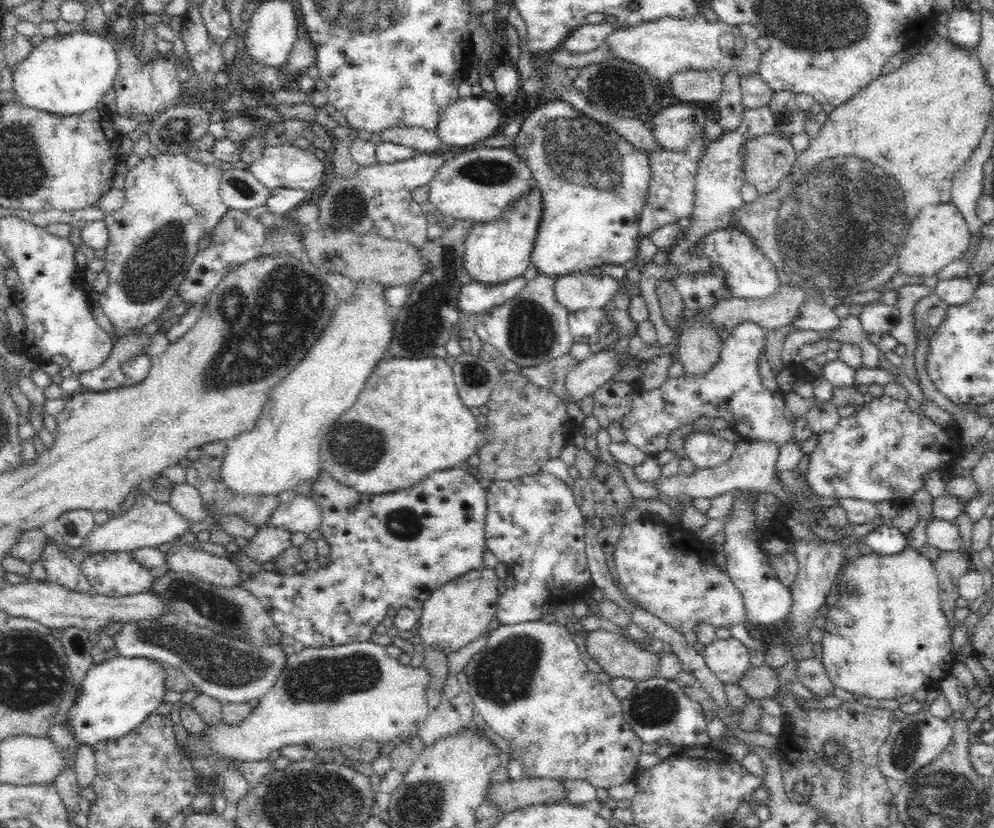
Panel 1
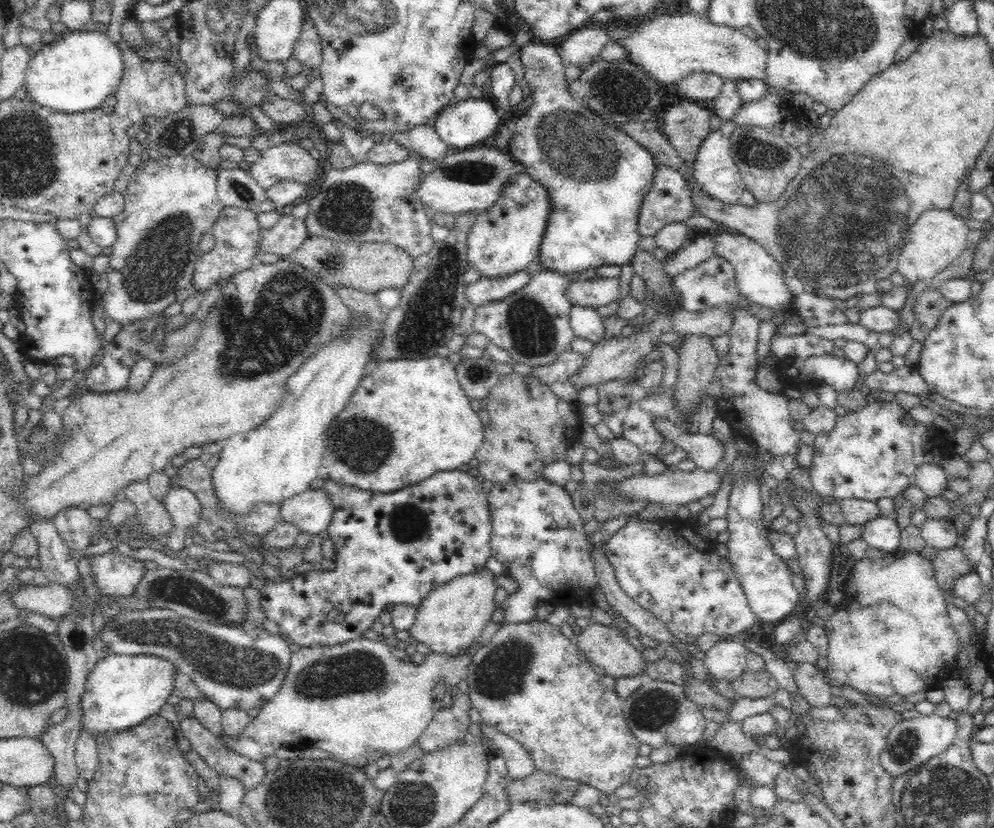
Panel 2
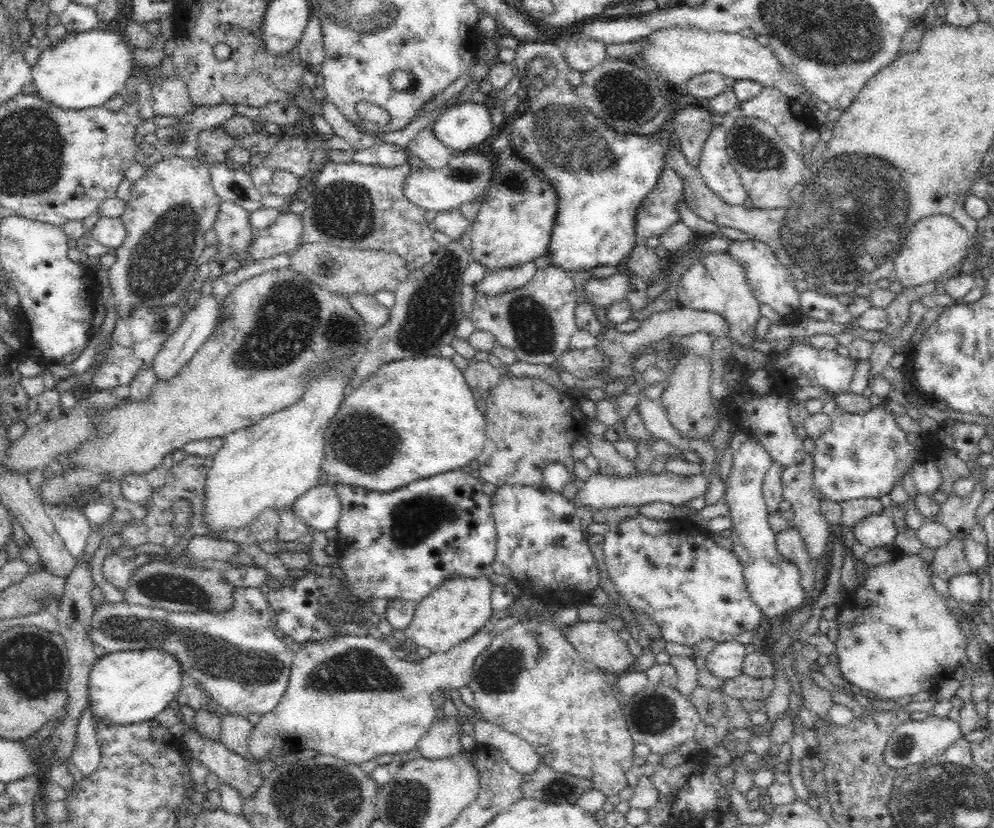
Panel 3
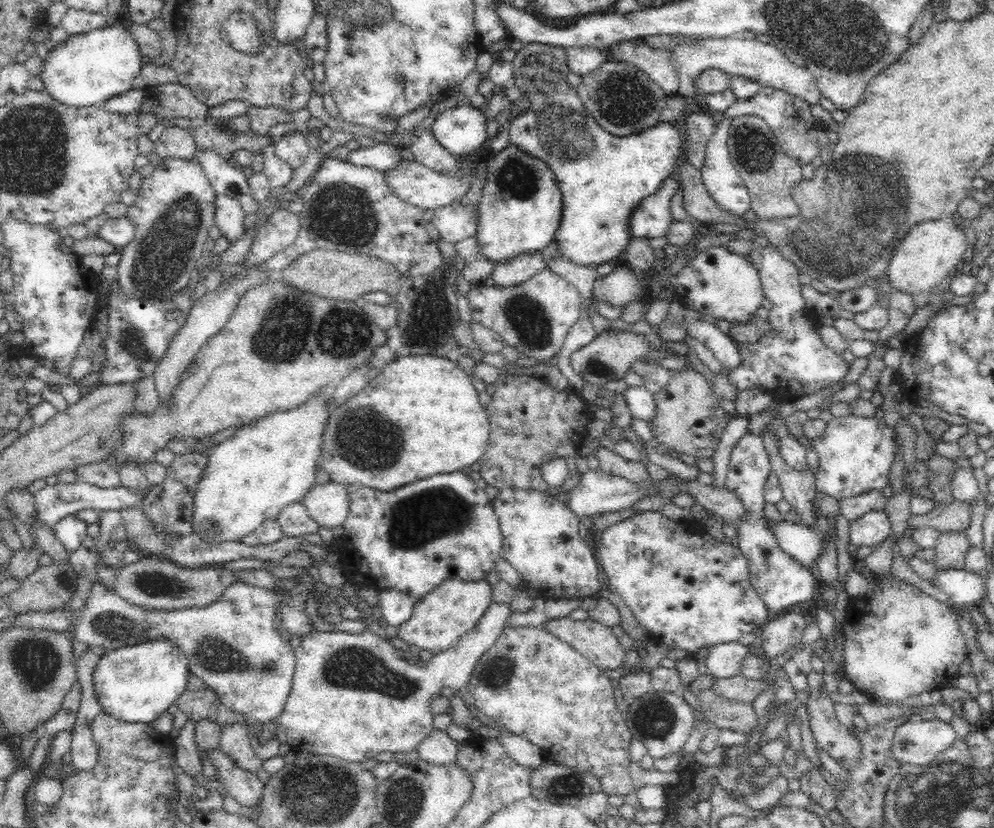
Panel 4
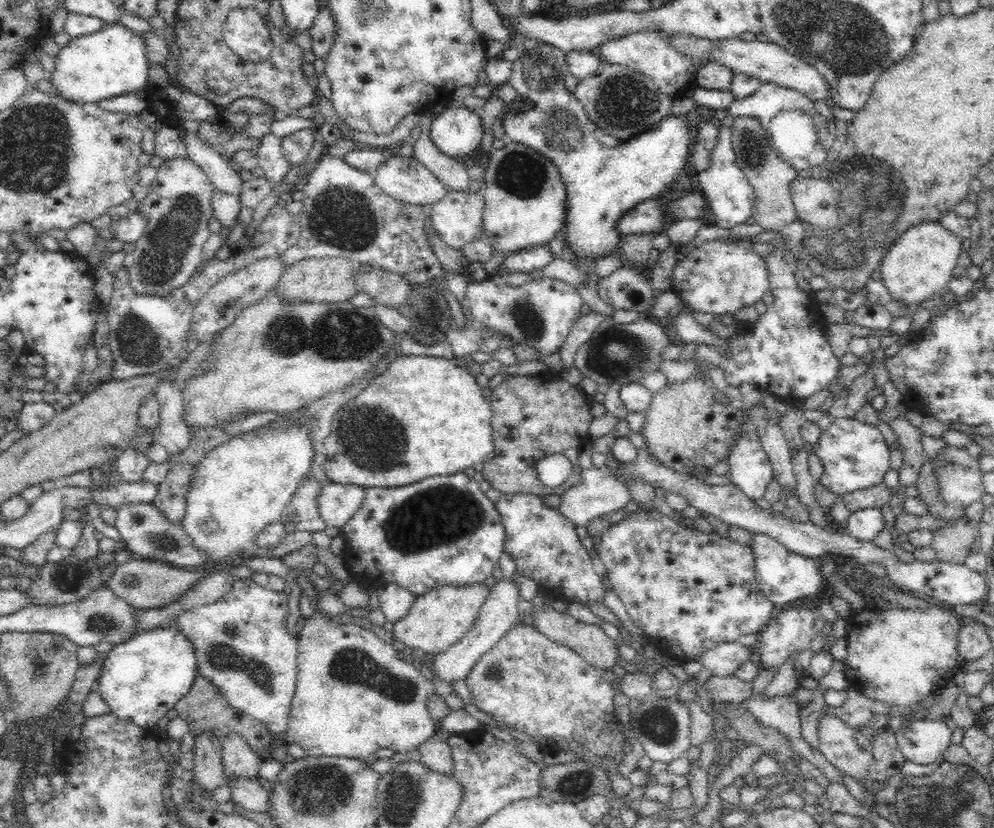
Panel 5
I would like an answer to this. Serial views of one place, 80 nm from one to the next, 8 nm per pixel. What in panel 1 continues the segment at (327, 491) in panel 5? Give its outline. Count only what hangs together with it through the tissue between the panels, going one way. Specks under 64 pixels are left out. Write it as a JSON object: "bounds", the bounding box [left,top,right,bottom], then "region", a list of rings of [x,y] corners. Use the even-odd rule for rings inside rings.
{"bounds":[269,494,322,533],"region":[[[292,494],[282,499],[269,518],[269,526],[310,533],[319,530],[322,517],[321,504],[311,494]]]}

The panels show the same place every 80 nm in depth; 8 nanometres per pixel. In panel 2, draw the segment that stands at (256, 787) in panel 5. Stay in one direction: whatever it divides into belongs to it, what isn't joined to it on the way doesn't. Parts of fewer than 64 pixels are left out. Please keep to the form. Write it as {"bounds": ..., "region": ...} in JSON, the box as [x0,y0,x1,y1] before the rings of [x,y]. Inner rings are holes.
{"bounds":[179,715,265,791],"region":[[[194,715],[180,717],[179,731],[189,740],[191,748],[219,777],[236,779],[245,791],[257,787],[265,777],[264,763],[228,748],[220,737],[206,730]]]}

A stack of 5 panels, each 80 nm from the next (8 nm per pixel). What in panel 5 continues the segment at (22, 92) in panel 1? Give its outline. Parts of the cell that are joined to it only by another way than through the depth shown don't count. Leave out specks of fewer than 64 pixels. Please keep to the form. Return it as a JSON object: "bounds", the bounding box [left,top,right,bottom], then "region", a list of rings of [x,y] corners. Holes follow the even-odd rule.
{"bounds":[48,24,149,103],"region":[[[105,24],[98,32],[72,39],[68,46],[60,49],[55,58],[56,70],[48,75],[54,85],[54,93],[61,98],[76,103],[98,103],[98,100],[136,94],[148,87],[149,60],[146,54],[146,45],[143,35],[132,32],[128,27],[116,24]]]}

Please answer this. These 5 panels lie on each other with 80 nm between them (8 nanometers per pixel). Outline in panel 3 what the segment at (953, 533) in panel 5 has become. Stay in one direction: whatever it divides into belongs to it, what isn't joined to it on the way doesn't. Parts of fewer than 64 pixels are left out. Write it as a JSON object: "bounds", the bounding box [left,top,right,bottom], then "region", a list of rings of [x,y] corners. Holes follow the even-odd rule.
{"bounds":[931,536,972,583],"region":[[[952,536],[946,544],[936,549],[934,561],[931,564],[932,571],[947,583],[955,575],[972,572],[965,560],[964,541],[962,538]]]}

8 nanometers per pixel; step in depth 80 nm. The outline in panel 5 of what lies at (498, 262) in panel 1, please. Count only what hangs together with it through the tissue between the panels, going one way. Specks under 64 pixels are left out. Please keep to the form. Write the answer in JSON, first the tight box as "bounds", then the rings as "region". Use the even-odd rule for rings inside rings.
{"bounds":[484,141,567,254],"region":[[[510,141],[503,148],[494,149],[485,166],[484,186],[484,232],[492,248],[498,252],[512,254],[530,246],[544,246],[565,227],[567,192],[558,167],[530,146]]]}

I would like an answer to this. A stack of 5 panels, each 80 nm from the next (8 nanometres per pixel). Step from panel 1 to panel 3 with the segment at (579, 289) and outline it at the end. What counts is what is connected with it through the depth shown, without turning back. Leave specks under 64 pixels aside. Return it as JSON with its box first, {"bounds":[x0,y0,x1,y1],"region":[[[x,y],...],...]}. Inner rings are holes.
{"bounds":[584,270,630,307],"region":[[[620,270],[606,278],[592,278],[584,289],[585,298],[598,307],[610,306],[627,298],[630,274]]]}

